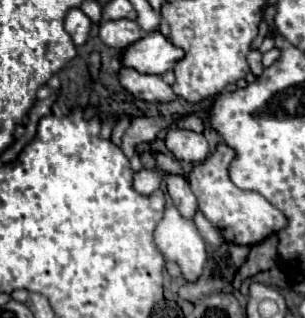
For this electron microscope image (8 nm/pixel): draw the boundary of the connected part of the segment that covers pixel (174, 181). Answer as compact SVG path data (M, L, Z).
M167 175L167 177L165 177L165 183L167 183L167 191L169 191L169 195L171 195L171 201L173 201L173 205L179 209L181 217L193 219L195 213L199 211L199 205L197 205L197 199L195 199L193 191L189 189L185 177Z

